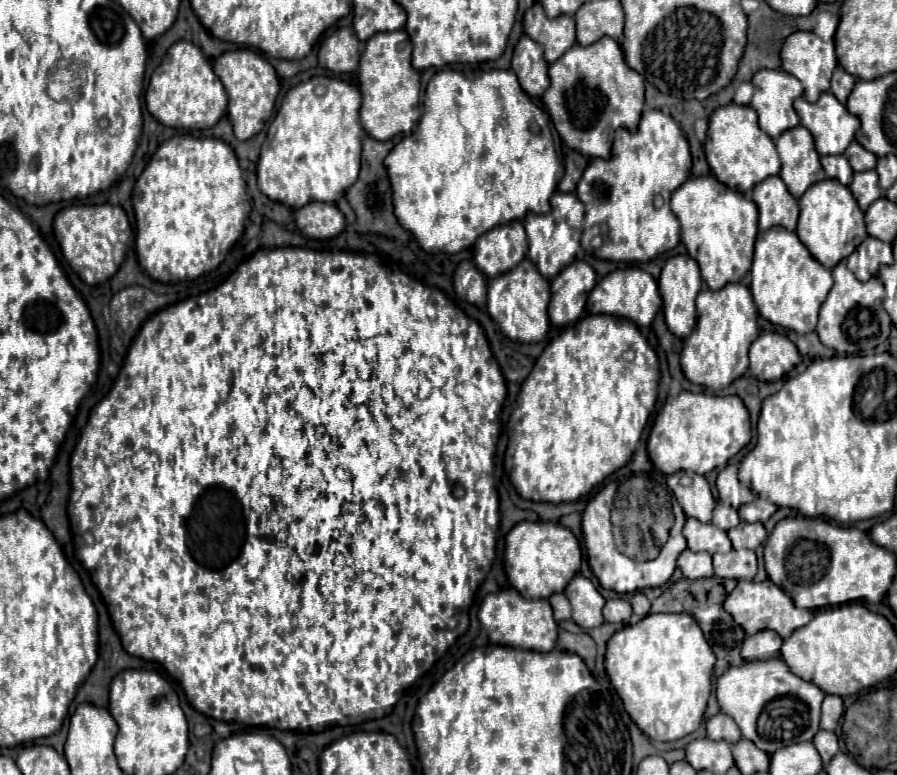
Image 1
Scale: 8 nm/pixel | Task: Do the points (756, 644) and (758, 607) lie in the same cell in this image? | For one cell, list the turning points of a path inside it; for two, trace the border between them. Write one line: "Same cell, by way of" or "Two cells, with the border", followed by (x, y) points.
Two cells, with the border (746, 636), (755, 635), (755, 633), (765, 632), (766, 630), (771, 630), (775, 633), (778, 633), (778, 636), (781, 636), (781, 639), (784, 640)

